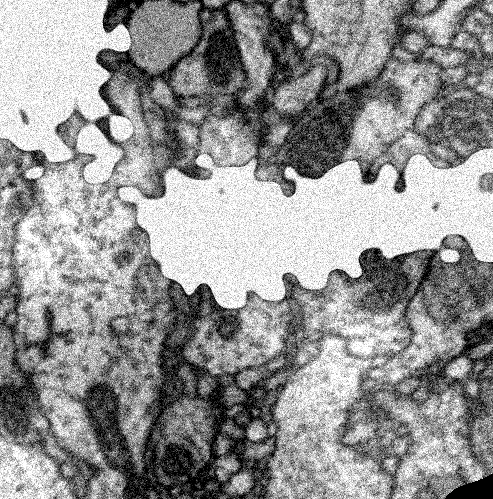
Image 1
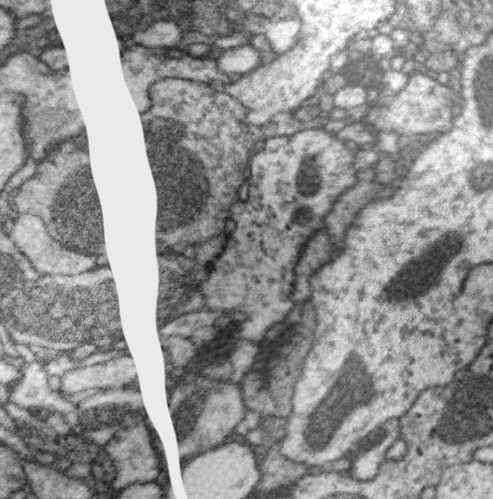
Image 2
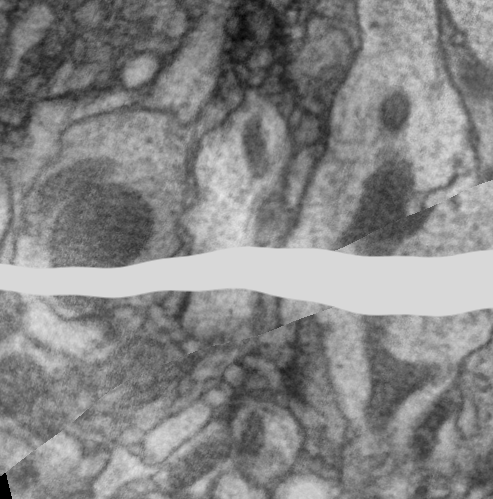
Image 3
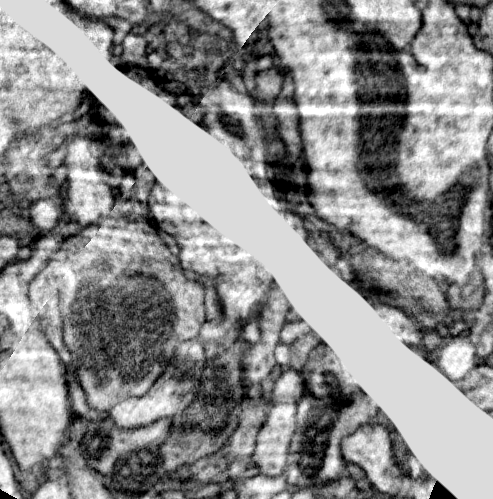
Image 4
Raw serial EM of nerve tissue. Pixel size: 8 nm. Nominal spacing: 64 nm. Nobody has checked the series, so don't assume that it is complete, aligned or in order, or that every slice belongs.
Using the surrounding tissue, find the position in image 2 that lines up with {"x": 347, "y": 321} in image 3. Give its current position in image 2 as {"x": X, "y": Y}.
{"x": 341, "y": 314}

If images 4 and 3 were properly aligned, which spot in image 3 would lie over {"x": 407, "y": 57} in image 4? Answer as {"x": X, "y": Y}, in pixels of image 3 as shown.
{"x": 417, "y": 202}

